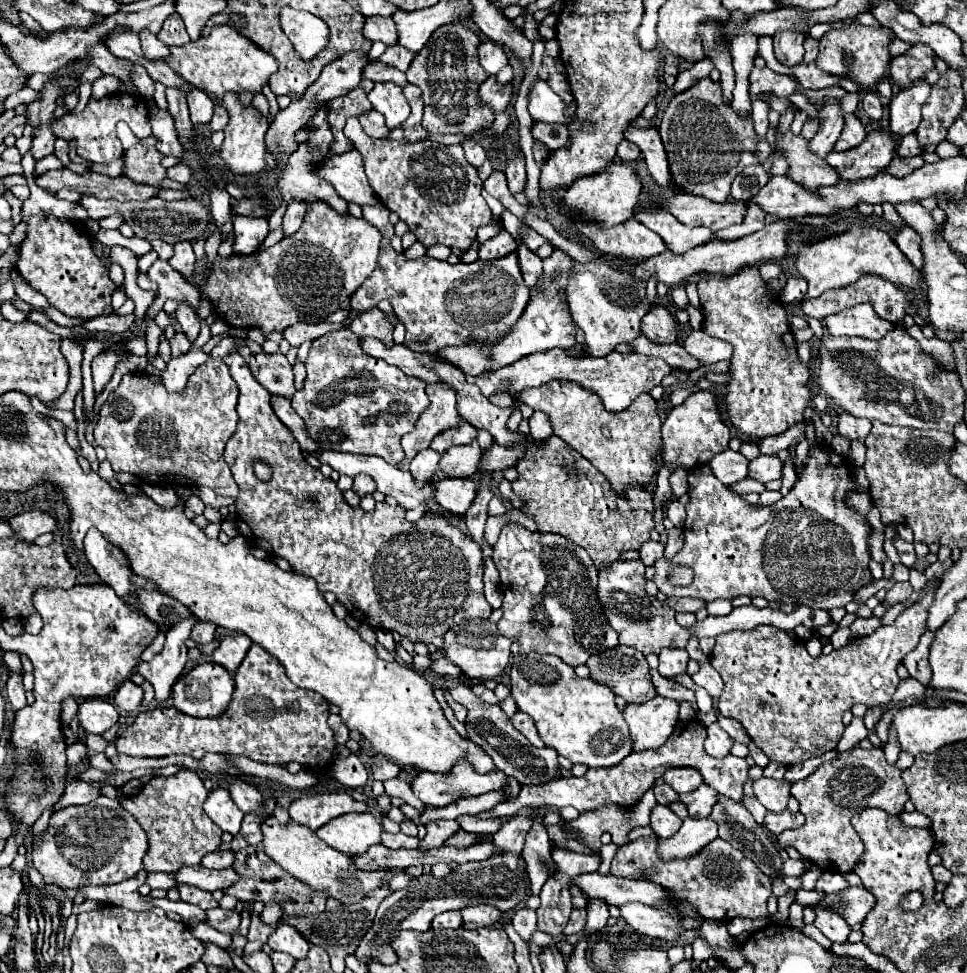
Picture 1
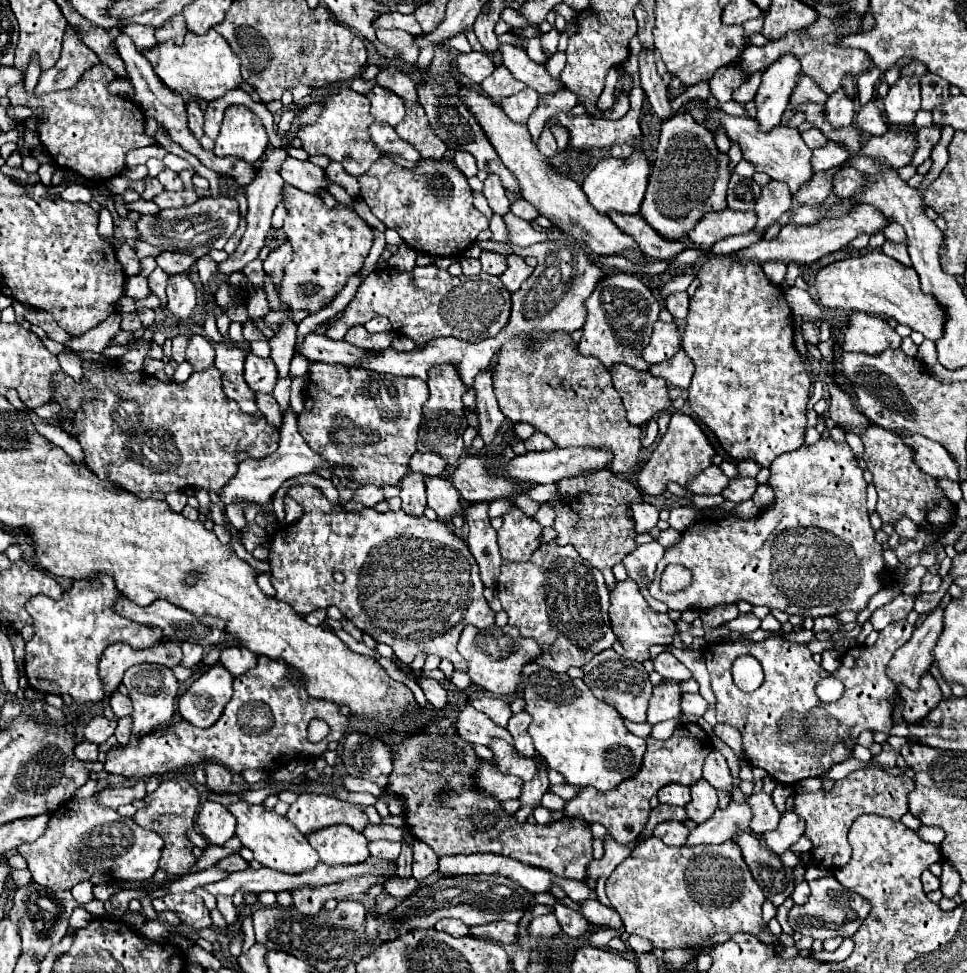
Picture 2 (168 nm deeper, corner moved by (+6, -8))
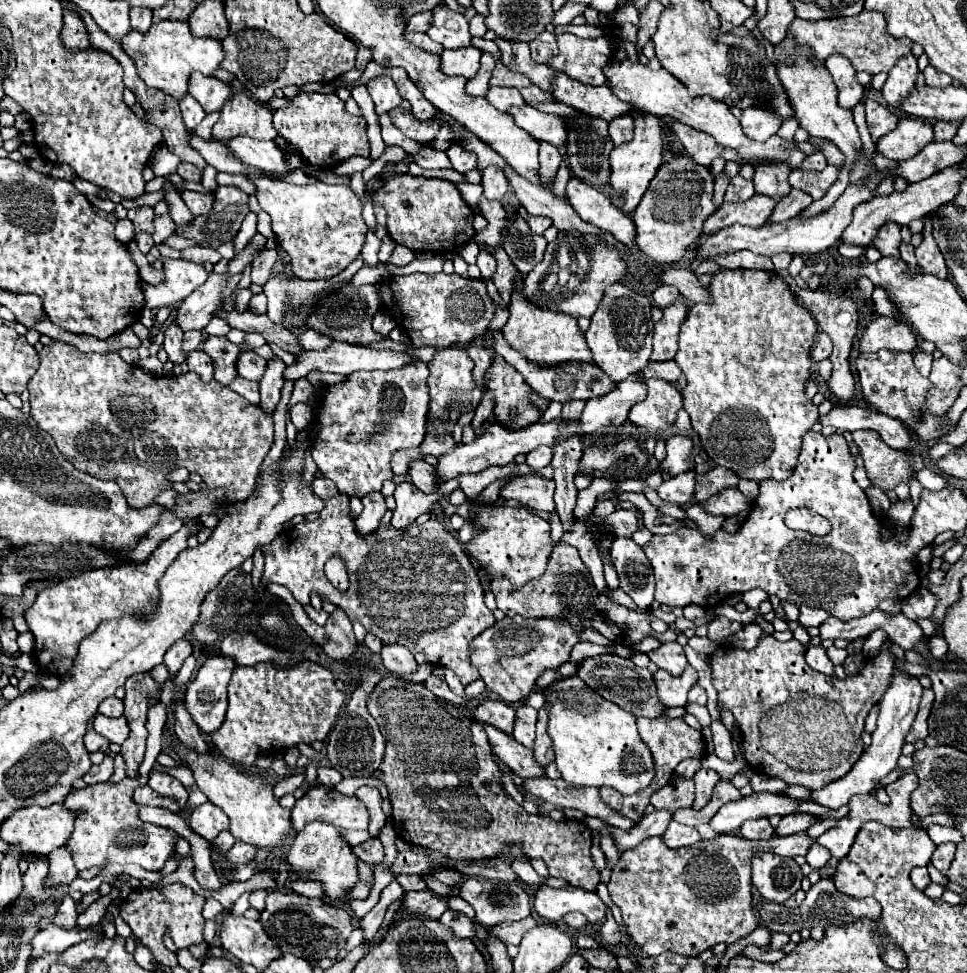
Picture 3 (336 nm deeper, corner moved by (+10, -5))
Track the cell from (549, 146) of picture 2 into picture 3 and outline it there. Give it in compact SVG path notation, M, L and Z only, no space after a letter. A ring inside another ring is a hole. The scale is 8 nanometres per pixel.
M541 143L541 151L539 151L539 175L541 175L541 185L551 185L555 181L555 175L559 171L563 157L559 155L557 147L549 145L549 143Z

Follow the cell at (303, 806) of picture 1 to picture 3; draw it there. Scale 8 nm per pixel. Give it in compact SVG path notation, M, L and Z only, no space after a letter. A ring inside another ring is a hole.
M311 787L293 807L291 823L301 831L311 821L325 821L343 829L367 829L369 811L357 797L343 795L333 787Z

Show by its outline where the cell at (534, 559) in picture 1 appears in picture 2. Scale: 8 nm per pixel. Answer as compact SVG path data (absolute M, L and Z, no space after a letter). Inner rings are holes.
M549 542L539 546L533 552L529 562L501 562L501 572L497 580L497 596L501 600L503 610L509 616L509 624L519 628L519 634L525 638L535 638L541 646L541 654L533 660L543 668L551 668L555 672L567 672L571 666L581 668L587 664L595 654L611 648L615 642L615 634L609 626L609 592L599 570L593 570L589 562L585 562L575 546L559 546L557 542Z

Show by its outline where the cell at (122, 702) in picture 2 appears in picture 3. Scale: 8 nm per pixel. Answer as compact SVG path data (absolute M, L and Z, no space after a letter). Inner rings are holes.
M109 697L99 705L99 711L105 717L121 717L123 715L123 701L119 701L117 697Z

